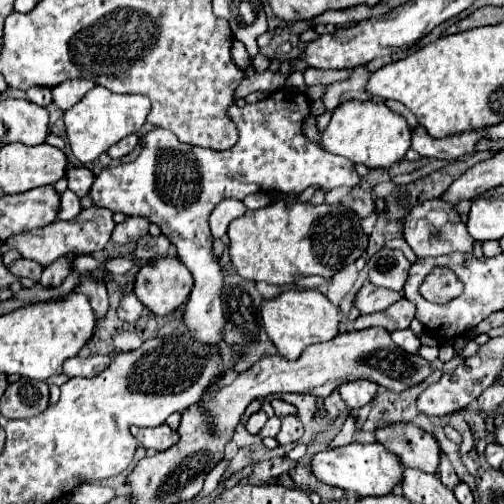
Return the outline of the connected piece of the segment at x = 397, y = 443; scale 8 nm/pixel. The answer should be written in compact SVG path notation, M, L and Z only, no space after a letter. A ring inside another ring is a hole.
M388 423L376 429L376 441L400 459L404 467L436 473L440 445L436 437L414 423Z

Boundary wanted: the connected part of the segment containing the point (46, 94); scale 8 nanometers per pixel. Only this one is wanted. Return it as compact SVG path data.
M30 87L26 93L28 93L28 99L36 105L46 107L46 105L52 103L52 93L50 93L48 87Z

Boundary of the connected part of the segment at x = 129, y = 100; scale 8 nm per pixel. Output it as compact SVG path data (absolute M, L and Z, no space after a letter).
M96 85L90 93L84 95L84 99L80 99L64 113L66 133L74 157L80 163L94 161L100 153L104 153L120 139L138 133L146 121L148 111L150 111L150 101L146 95L118 95Z

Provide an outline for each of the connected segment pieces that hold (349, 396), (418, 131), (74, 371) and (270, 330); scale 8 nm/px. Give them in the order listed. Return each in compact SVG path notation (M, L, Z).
M366 379L348 381L348 383L344 383L344 385L338 387L340 397L354 411L360 409L360 407L364 407L376 395L376 389L378 389L378 385L372 383L372 381L366 381Z
M420 125L412 129L412 149L428 159L446 159L446 161L460 159L472 153L476 141L480 141L480 131L466 131L460 135L434 139L428 133L424 133L424 127Z
M90 355L86 359L72 357L64 361L64 373L68 377L94 377L100 375L110 365L108 355Z
M290 289L276 295L274 299L264 299L262 319L266 333L276 345L278 353L288 359L296 359L308 345L334 339L338 335L340 315L338 315L338 307L332 305L318 289L308 289L308 291Z

